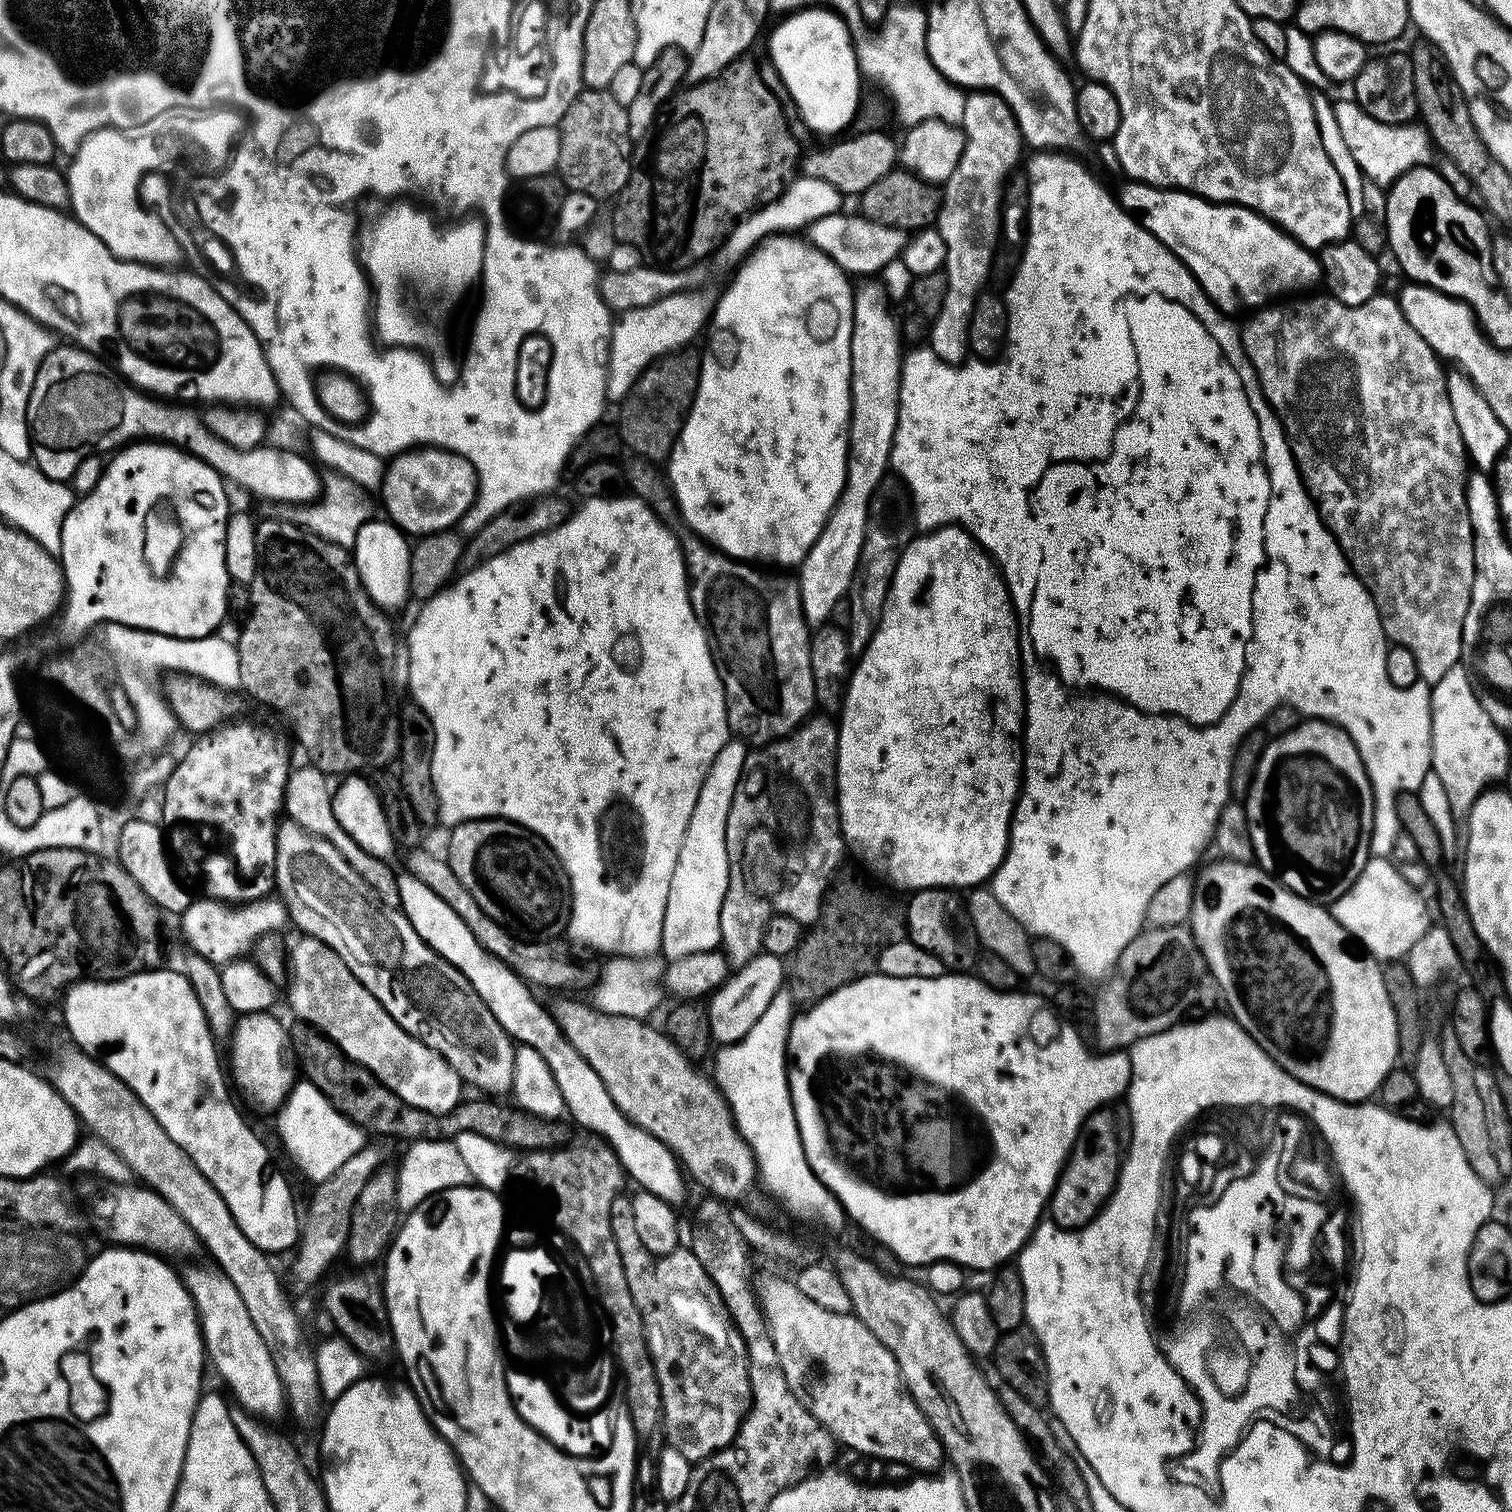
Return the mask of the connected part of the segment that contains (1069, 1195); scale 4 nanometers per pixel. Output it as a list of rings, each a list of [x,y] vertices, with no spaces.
[[[1108,1110],[1092,1112],[1084,1120],[1064,1168],[1056,1180],[1050,1201],[1050,1216],[1059,1228],[1079,1230],[1101,1215],[1100,1208],[1109,1203],[1118,1177],[1122,1172],[1122,1151],[1116,1137],[1116,1120]]]

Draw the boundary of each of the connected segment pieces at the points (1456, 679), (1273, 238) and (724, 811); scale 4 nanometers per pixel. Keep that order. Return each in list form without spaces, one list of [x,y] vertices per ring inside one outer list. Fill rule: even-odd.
[[[1463,663],[1450,666],[1442,679],[1431,685],[1432,693],[1432,767],[1442,778],[1450,810],[1458,818],[1467,817],[1479,796],[1495,782],[1503,781],[1510,770],[1508,740],[1505,733],[1486,714],[1474,690],[1470,690],[1468,668]]]
[[[1124,183],[1128,184],[1118,191],[1120,207],[1137,217],[1140,225],[1191,270],[1219,311],[1233,314],[1239,308],[1256,310],[1269,303],[1268,296],[1288,292],[1292,287],[1308,288],[1321,283],[1319,259],[1259,212],[1240,204],[1205,200],[1175,188]]]
[[[736,742],[720,751],[718,758],[714,758],[710,775],[702,782],[694,814],[690,814],[680,857],[674,866],[674,878],[670,878],[670,894],[660,939],[660,952],[668,962],[696,952],[711,952],[720,944],[720,911],[728,885],[726,818],[730,814],[736,783],[744,771],[745,755],[745,749]]]

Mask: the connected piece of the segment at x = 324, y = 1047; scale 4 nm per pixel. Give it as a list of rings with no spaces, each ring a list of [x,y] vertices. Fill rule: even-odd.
[[[296,1022],[293,1025],[290,1028],[292,1045],[303,1079],[305,1076],[308,1084],[318,1086],[318,1090],[322,1090],[322,1094],[328,1099],[329,1105],[339,1115],[345,1116],[347,1120],[358,1125],[369,1137],[393,1136],[396,1140],[404,1140],[403,1142],[451,1141],[458,1134],[469,1132],[470,1134],[482,1134],[482,1138],[490,1138],[490,1142],[502,1144],[513,1150],[519,1150],[519,1148],[532,1150],[537,1147],[538,1121],[535,1116],[527,1115],[512,1106],[503,1108],[502,1105],[496,1104],[500,1102],[492,1098],[465,1099],[444,1116],[418,1110],[418,1106],[410,1106],[402,1102],[398,1094],[382,1086],[382,1082],[378,1082],[378,1078],[374,1078],[361,1064],[355,1064],[348,1056],[343,1056],[339,1048],[315,1028],[303,1022]]]

